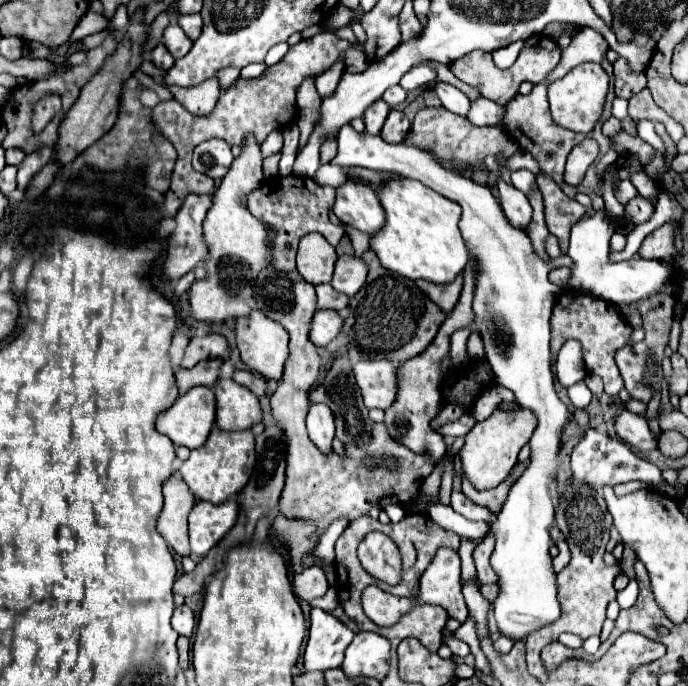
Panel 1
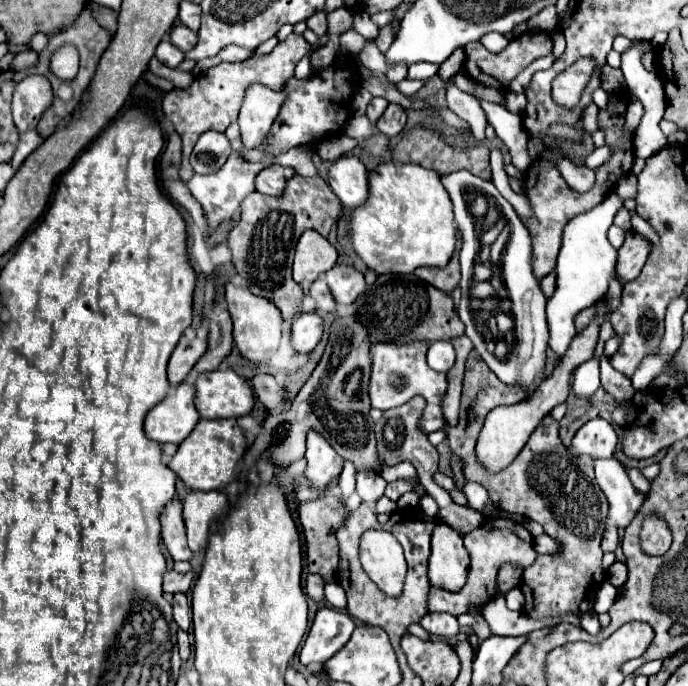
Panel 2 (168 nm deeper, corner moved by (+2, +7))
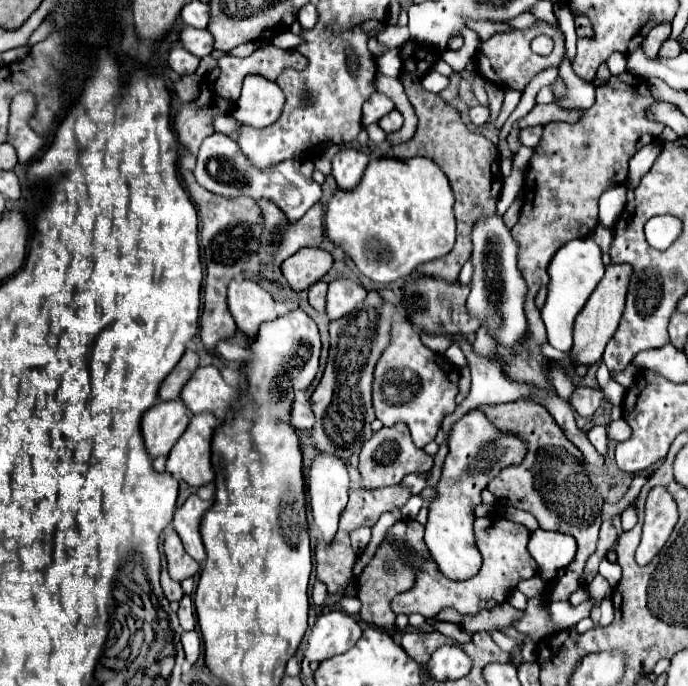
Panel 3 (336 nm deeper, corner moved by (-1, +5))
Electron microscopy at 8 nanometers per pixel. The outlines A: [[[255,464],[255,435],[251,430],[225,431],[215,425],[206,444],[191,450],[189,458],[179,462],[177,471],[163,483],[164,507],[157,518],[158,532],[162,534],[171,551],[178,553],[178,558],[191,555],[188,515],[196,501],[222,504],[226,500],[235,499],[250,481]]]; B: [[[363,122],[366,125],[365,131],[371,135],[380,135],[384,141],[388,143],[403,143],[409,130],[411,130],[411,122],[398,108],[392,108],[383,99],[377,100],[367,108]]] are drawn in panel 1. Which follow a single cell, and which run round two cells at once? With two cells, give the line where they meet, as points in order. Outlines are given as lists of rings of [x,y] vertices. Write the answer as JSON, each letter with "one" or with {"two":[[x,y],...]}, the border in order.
{"A":{"two":[[177,471],[189,490],[198,499]]},"B":{"two":[[392,108],[385,117],[379,134]]}}

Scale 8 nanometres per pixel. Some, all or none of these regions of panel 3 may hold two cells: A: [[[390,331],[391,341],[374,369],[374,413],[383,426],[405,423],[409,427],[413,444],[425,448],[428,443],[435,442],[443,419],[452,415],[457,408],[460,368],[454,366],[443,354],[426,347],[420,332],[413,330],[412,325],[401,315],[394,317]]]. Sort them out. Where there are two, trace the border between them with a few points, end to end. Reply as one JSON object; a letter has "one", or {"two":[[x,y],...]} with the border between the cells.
{"A":"one"}

